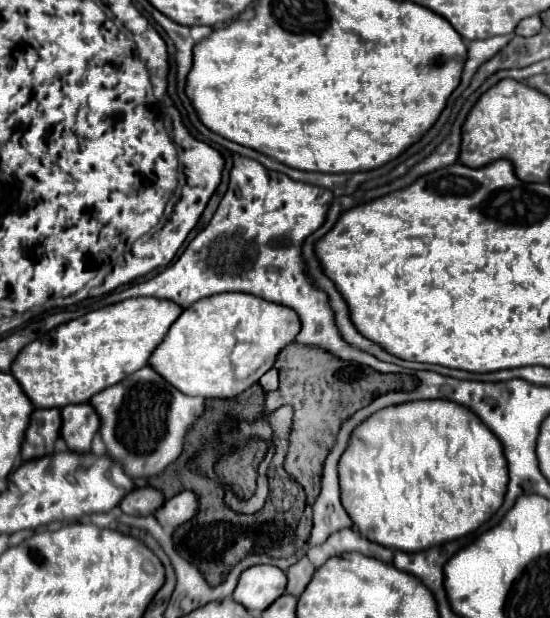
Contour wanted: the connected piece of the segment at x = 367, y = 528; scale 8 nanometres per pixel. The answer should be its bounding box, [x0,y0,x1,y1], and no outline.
[339,400,509,552]

